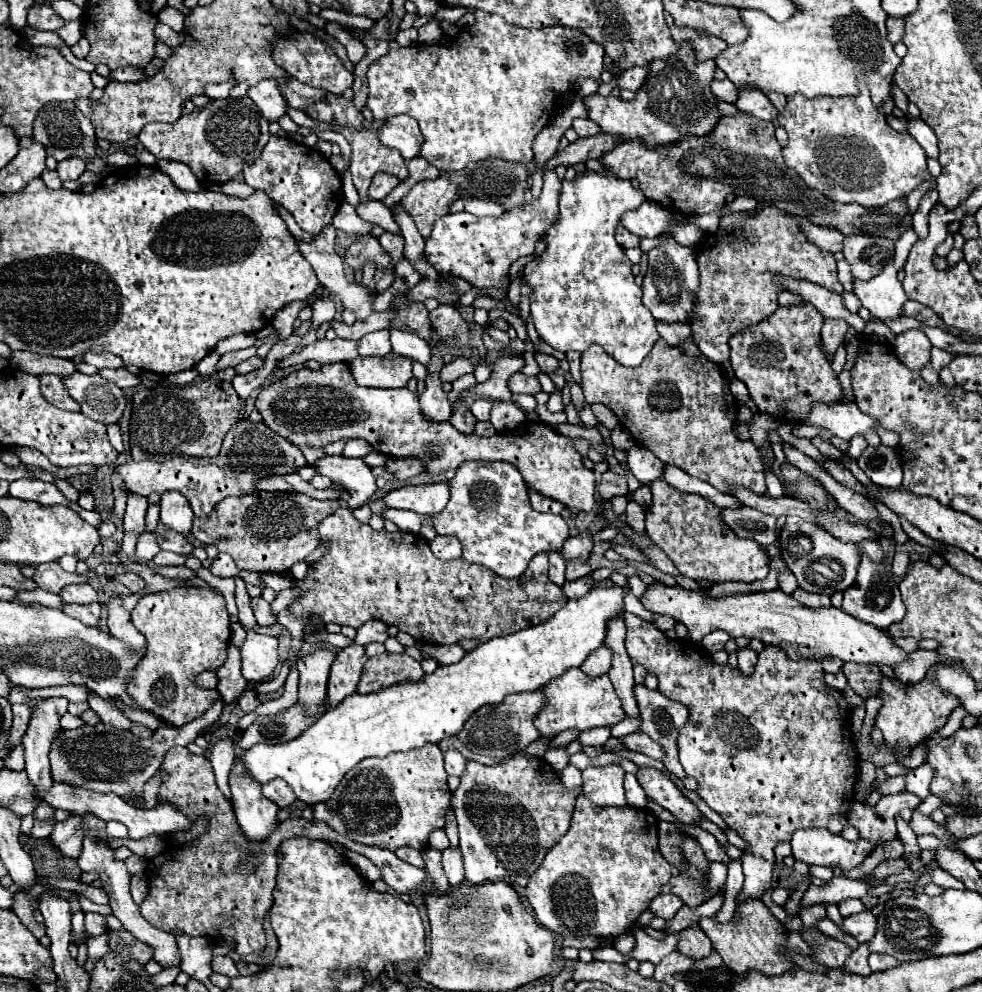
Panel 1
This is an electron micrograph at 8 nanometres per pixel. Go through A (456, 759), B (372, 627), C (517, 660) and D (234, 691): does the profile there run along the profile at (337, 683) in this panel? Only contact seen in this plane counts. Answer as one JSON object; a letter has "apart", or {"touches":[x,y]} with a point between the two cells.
{"A":"apart","B":{"touches":[358,643]},"C":{"touches":[341,701]},"D":"apart"}

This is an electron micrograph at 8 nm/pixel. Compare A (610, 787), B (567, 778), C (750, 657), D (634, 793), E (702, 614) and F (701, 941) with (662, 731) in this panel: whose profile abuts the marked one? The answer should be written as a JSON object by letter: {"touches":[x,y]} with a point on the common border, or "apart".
{"A":"apart","B":"apart","C":"apart","D":"apart","E":"apart","F":"apart"}

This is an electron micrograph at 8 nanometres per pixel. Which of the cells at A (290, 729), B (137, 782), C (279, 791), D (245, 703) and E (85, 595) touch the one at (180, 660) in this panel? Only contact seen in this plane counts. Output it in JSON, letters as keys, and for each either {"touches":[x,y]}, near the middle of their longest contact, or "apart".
{"A":"apart","B":{"touches":[193,719]},"C":"apart","D":"apart","E":"apart"}

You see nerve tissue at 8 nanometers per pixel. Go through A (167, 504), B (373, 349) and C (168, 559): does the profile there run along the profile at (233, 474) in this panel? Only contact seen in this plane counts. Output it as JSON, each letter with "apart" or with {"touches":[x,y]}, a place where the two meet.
{"A":{"touches":[184,497]},"B":"apart","C":"apart"}

